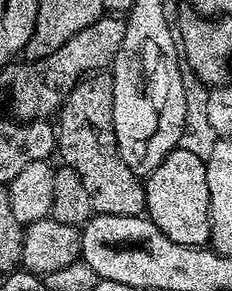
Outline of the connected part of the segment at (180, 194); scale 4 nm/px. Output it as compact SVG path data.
M182 147L175 148L152 173L144 184L144 207L148 219L170 238L191 248L205 247L212 239L210 186L206 186L205 160Z

